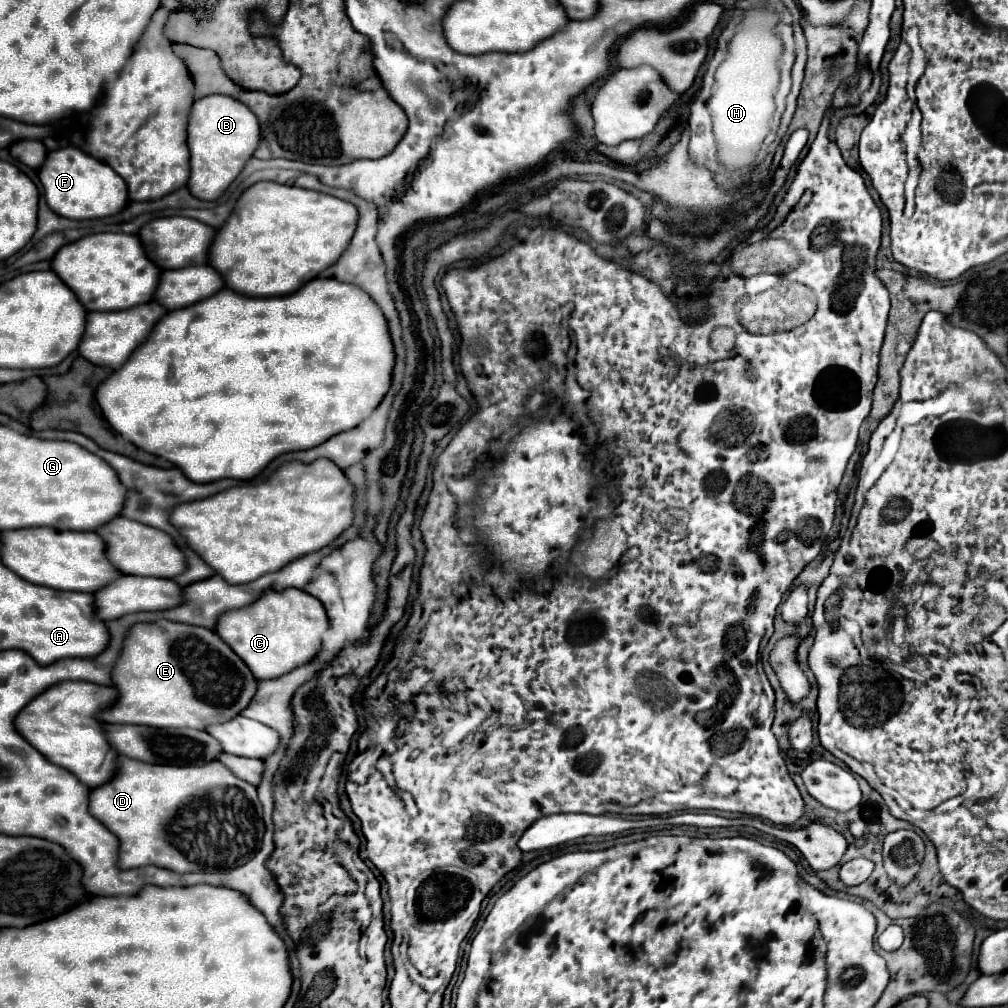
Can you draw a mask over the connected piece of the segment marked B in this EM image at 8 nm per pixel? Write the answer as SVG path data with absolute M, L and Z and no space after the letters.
M206 96L196 100L188 120L190 192L200 200L218 200L240 176L260 144L260 122L246 104L230 96Z

